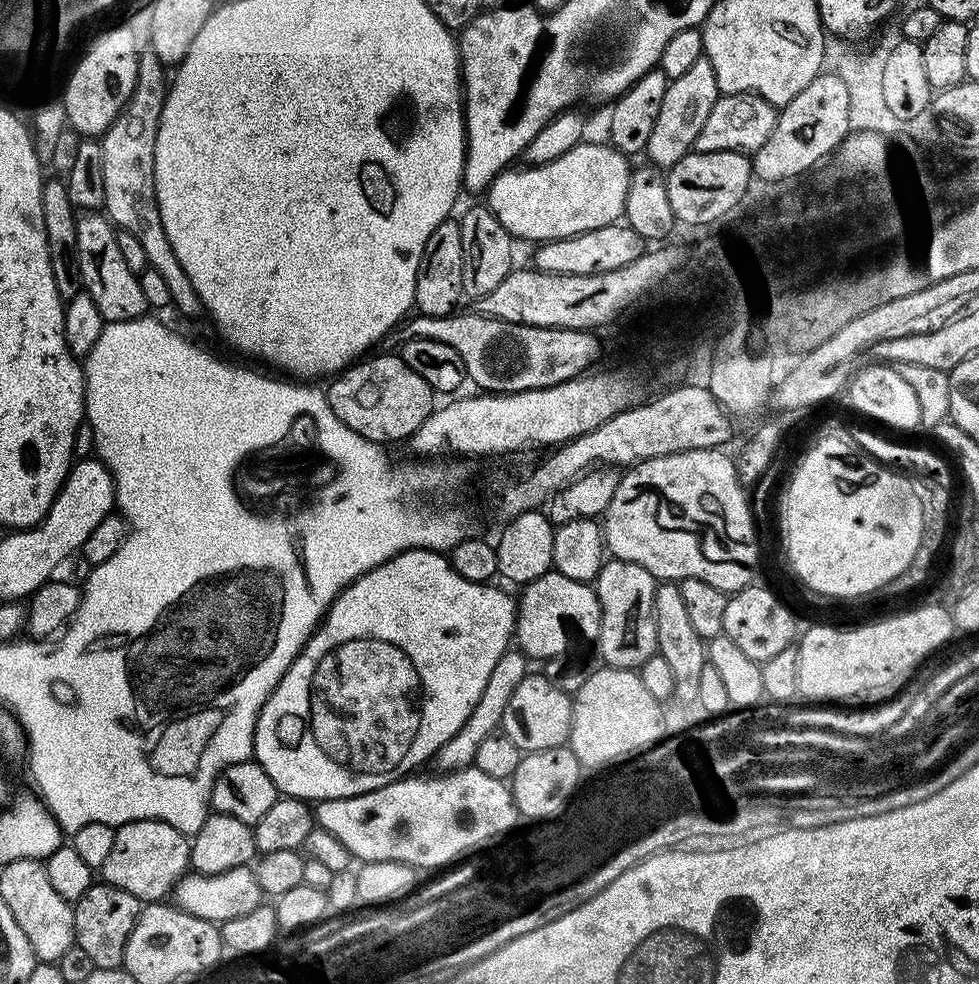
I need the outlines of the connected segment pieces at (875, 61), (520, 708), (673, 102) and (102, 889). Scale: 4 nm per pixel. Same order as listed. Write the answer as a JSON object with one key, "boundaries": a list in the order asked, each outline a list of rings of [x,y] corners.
{"boundaries":[[[[891,19],[881,25],[883,34],[880,38],[881,46],[871,55],[859,56],[857,50],[851,46],[849,39],[839,37],[836,33],[827,33],[824,37],[821,75],[834,74],[846,82],[850,90],[850,107],[847,114],[849,131],[882,133],[887,136],[894,135],[894,128],[900,121],[896,114],[891,113],[890,106],[885,105],[885,99],[880,93],[882,88],[883,67],[886,66],[890,53],[904,40],[903,23],[899,19]]],[[[529,674],[518,682],[518,688],[514,694],[510,694],[510,706],[506,706],[504,723],[502,725],[503,735],[514,742],[514,746],[520,748],[521,753],[541,752],[568,744],[568,736],[572,733],[572,701],[573,697],[560,687],[555,679],[547,680],[544,676]]],[[[701,58],[694,62],[692,66],[681,77],[674,77],[670,80],[666,90],[666,98],[662,98],[662,110],[658,110],[658,119],[654,121],[654,130],[650,134],[646,145],[646,153],[657,164],[661,170],[672,168],[688,152],[693,151],[695,139],[702,130],[702,122],[710,118],[710,110],[714,110],[716,97],[721,95],[720,87],[714,74],[714,66],[706,58]]],[[[93,882],[90,890],[80,900],[75,901],[74,930],[75,945],[86,950],[96,968],[119,968],[124,963],[126,946],[136,923],[140,921],[142,901],[134,894],[113,884]]]]}

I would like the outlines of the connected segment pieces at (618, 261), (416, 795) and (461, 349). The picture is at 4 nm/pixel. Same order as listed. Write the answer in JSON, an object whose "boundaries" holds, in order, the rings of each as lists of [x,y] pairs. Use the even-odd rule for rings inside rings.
{"boundaries":[[[[620,222],[584,232],[581,236],[545,241],[537,246],[535,241],[513,237],[510,242],[510,262],[513,269],[527,268],[531,264],[537,271],[559,272],[560,275],[588,276],[600,272],[613,272],[614,269],[624,268],[632,264],[636,252],[647,249],[648,241],[636,230]],[[534,248],[537,248],[534,252]],[[636,249],[636,250],[634,250]],[[534,256],[534,262],[532,258]]],[[[474,766],[453,771],[445,780],[435,780],[432,776],[408,774],[403,778],[393,779],[386,786],[361,796],[351,796],[345,800],[321,800],[315,805],[314,820],[319,827],[329,831],[355,855],[360,862],[376,860],[397,860],[400,864],[421,868],[440,868],[451,860],[459,858],[463,852],[508,832],[517,827],[516,803],[511,787],[490,774],[482,774]],[[400,830],[408,832],[400,842],[392,842],[394,834]]],[[[485,312],[449,313],[447,316],[416,314],[392,327],[378,342],[381,353],[388,354],[416,337],[446,342],[452,347],[459,363],[479,391],[490,394],[522,392],[550,388],[560,383],[556,375],[556,344],[544,340],[548,330],[532,324],[506,322]]]]}

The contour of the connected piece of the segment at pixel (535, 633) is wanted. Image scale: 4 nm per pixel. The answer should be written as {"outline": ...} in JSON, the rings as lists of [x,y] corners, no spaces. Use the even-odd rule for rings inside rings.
{"outline":[[[550,571],[523,585],[524,592],[518,596],[518,603],[514,608],[514,644],[525,656],[536,660],[548,660],[551,656],[560,656],[571,644],[580,639],[595,641],[596,631],[600,625],[600,607],[596,597],[595,587],[591,583],[574,578],[566,578],[558,571]]]}

